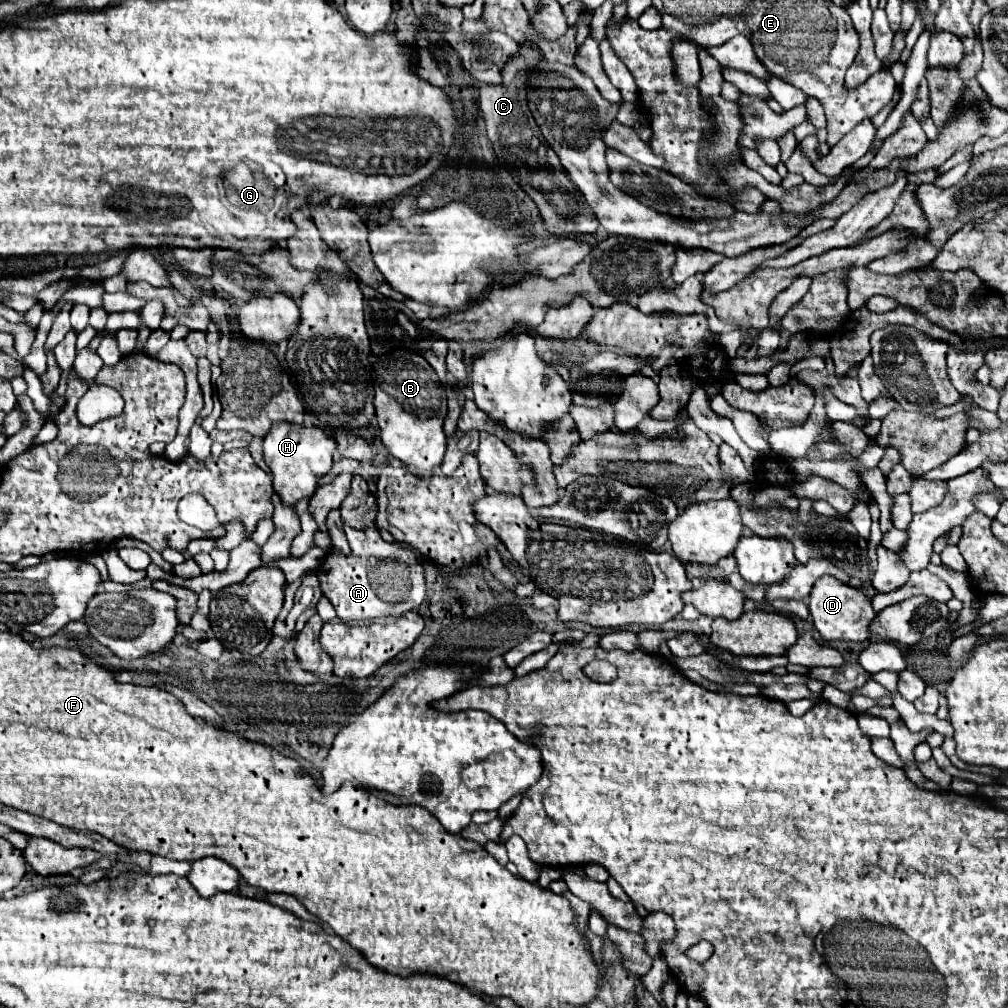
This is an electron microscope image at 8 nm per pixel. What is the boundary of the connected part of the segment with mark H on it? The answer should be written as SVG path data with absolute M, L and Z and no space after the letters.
M273 423L271 431L263 439L263 457L273 475L273 489L281 495L285 505L295 505L303 497L311 497L317 489L319 477L323 477L331 465L337 443L319 427L303 427L293 423Z

